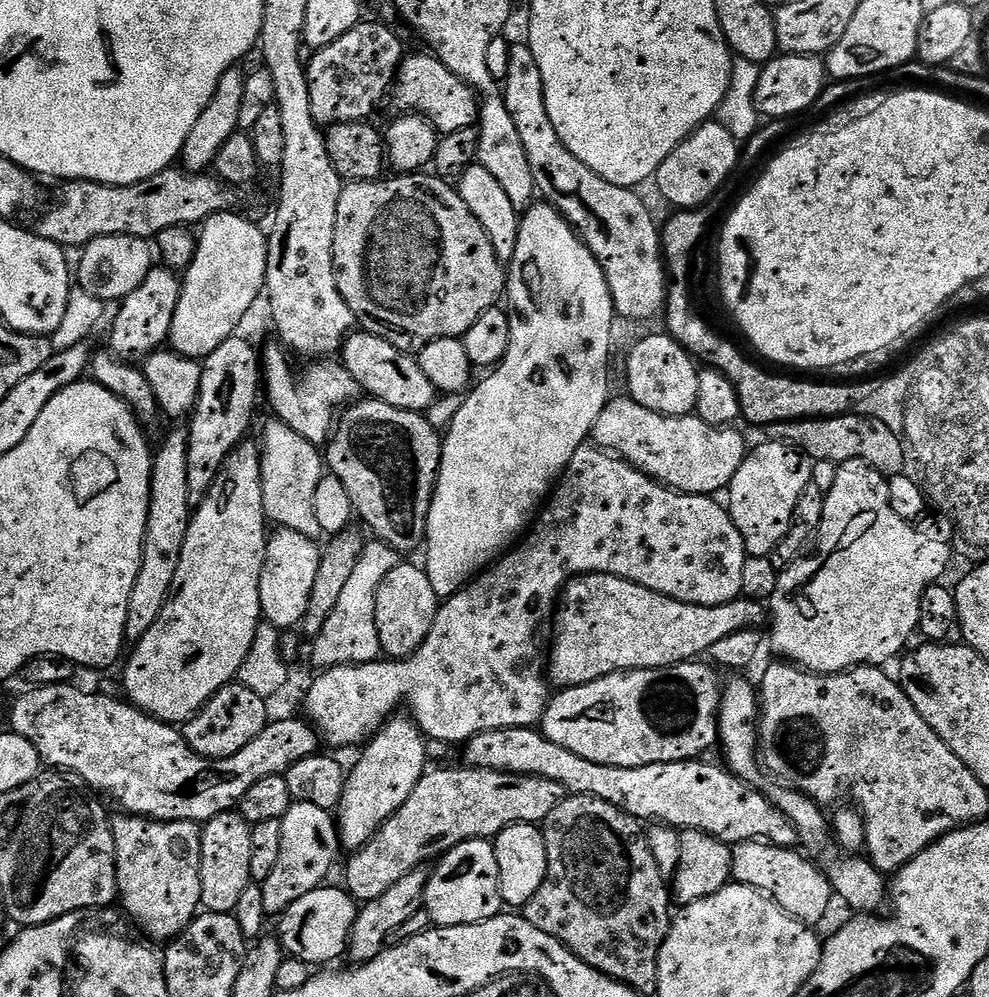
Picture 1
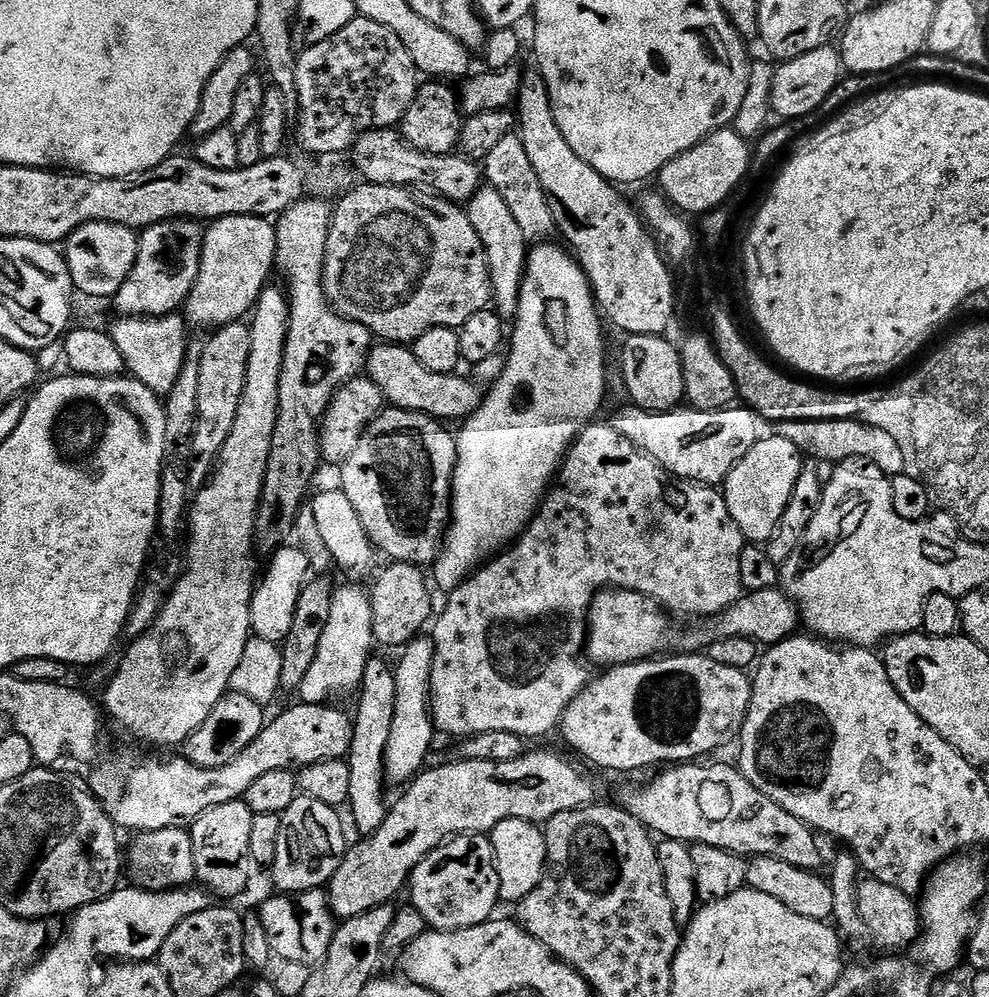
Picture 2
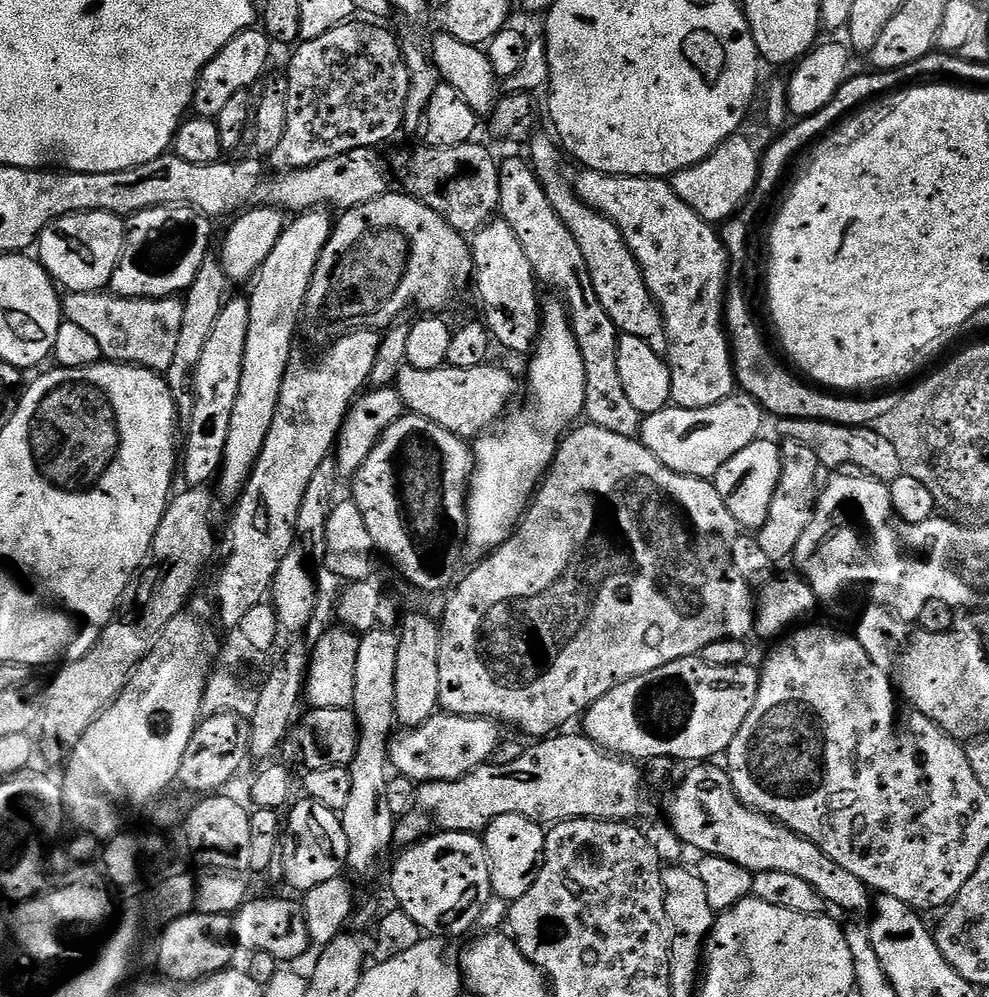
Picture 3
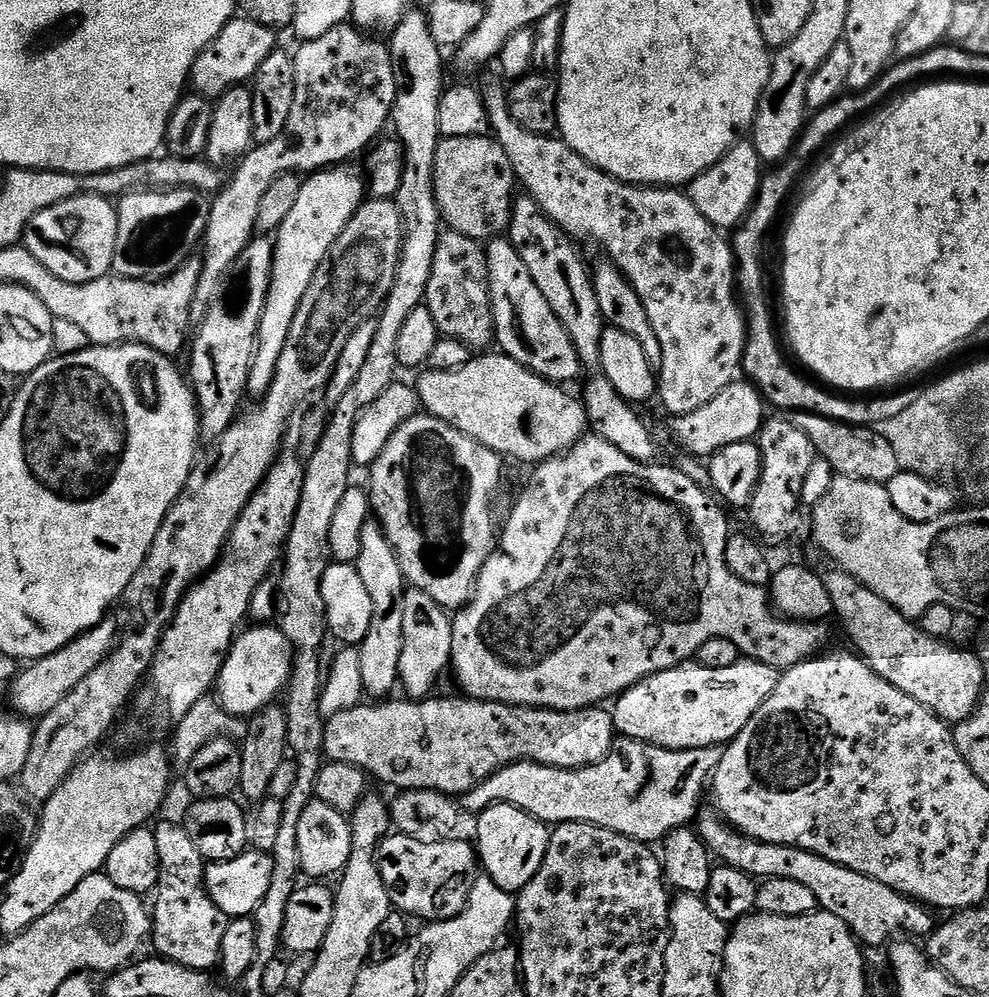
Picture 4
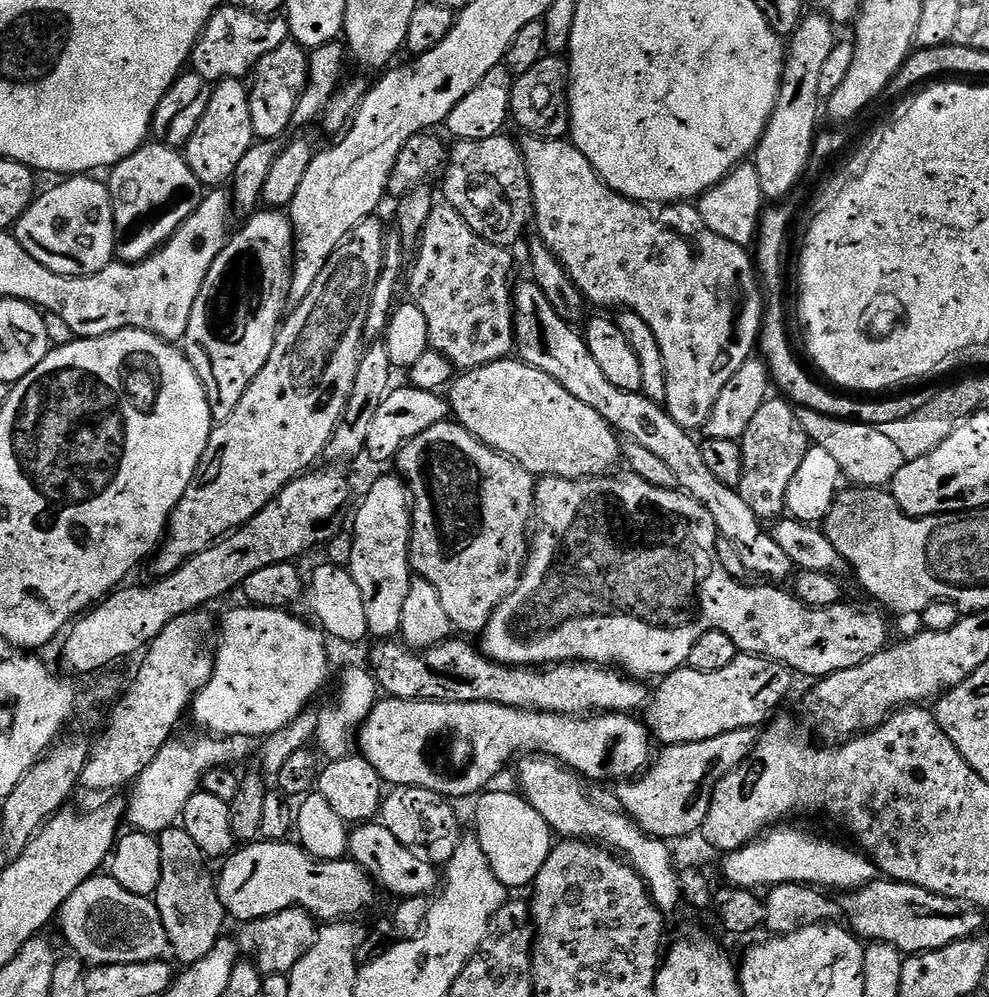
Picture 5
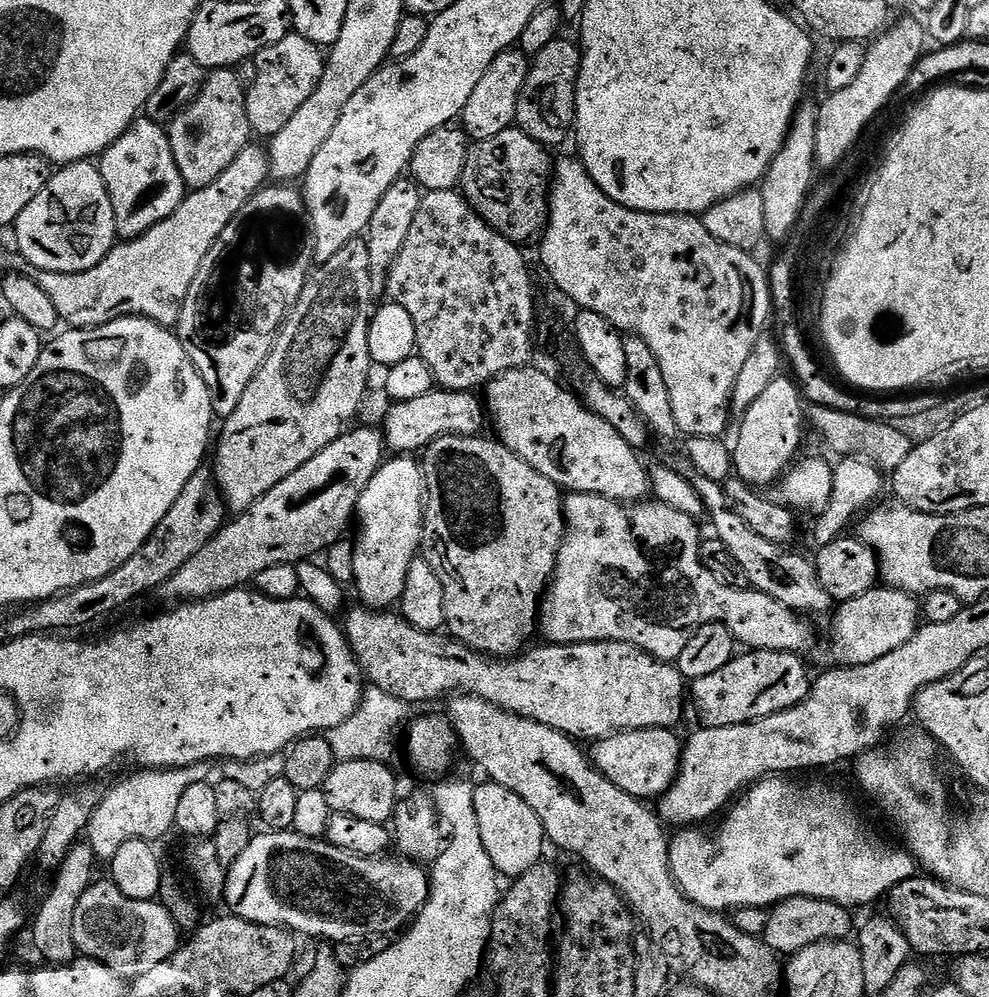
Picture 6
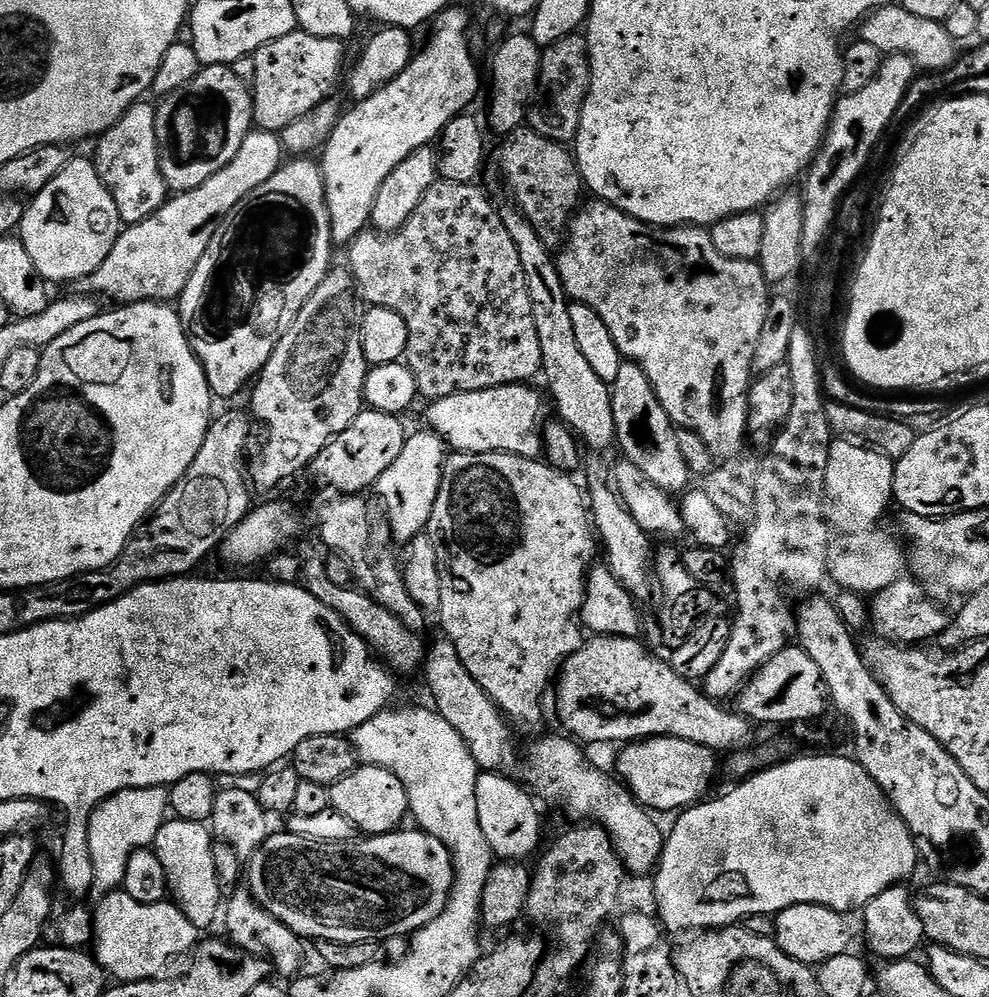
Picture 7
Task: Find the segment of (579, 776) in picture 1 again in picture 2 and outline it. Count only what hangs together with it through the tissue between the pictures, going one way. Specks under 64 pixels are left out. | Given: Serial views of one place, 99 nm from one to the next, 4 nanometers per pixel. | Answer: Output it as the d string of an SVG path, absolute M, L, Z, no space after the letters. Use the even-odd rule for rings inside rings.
M681 762L665 767L661 771L664 773L649 784L630 789L622 807L638 818L649 833L664 840L679 840L685 846L718 846L736 856L778 858L778 862L788 862L790 866L819 869L820 848L813 829L782 810L778 802L766 798L762 790L750 786L739 767L704 763L708 762Z

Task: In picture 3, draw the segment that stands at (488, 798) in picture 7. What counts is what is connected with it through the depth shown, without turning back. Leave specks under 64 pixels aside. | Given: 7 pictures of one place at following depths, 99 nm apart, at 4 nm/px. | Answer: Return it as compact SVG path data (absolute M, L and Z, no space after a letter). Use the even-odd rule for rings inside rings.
M502 814L502 818L494 818L482 833L484 849L488 855L490 866L490 882L495 899L511 902L522 898L530 886L534 886L540 861L544 859L544 838L546 832L530 818L522 818L522 814Z

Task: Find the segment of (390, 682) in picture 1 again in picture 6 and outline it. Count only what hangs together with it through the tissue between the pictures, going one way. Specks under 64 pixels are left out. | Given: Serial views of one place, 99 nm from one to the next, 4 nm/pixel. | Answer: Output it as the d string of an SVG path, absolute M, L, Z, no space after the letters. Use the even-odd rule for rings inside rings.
M574 492L563 497L564 541L556 555L556 573L540 601L538 632L549 644L585 644L617 640L650 653L656 660L674 662L686 642L707 624L724 624L745 649L805 654L816 644L813 621L782 606L770 594L723 584L706 567L700 554L702 535L697 517L682 514L659 502L632 502L625 506L598 494ZM877 586L862 594L862 598L843 601L832 618L832 656L835 663L856 668L866 662L878 662L878 658L894 654L898 646L906 646L921 626L922 604L911 592Z

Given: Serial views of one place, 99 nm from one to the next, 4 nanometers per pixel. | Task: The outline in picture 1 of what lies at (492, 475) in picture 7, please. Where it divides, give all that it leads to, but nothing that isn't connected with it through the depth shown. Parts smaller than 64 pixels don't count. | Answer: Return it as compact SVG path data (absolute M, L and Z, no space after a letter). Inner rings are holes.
M360 398L339 413L326 445L327 467L346 486L353 513L364 519L375 539L401 554L425 543L441 443L441 433L427 415L407 412L381 400Z

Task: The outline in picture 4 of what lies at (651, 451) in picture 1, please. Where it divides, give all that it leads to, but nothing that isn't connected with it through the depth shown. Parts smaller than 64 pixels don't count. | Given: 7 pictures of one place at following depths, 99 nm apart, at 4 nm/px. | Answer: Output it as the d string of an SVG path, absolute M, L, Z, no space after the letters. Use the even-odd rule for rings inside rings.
M744 378L732 381L726 390L722 390L706 406L698 406L685 416L677 416L671 421L672 432L683 451L689 456L710 458L718 450L726 446L734 446L738 442L755 441L760 435L761 427L766 419L766 401L760 395L759 388Z

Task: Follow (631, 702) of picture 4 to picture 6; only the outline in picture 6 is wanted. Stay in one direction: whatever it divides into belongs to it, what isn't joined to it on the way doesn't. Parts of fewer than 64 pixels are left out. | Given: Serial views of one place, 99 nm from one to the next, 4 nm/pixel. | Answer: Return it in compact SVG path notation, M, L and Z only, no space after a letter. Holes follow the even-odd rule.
M748 650L733 656L732 661L706 678L691 681L690 700L696 703L699 723L709 728L749 724L775 712L793 708L806 699L810 691L810 675L795 652Z

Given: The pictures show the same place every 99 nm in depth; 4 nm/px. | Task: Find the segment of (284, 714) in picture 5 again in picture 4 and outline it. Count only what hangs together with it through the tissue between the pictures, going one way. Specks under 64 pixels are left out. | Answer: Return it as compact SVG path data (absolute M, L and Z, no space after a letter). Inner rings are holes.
M252 626L249 632L241 631L232 641L228 661L222 666L214 689L220 707L230 716L251 718L264 708L275 705L288 687L293 655L290 642L275 626Z

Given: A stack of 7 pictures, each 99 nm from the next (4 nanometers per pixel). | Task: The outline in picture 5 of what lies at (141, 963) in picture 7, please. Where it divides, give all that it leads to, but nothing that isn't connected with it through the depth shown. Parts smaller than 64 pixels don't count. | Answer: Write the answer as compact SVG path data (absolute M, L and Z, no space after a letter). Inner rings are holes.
M97 874L82 882L61 906L59 924L65 942L73 948L71 951L92 966L150 962L169 951L166 930L154 900L123 889L111 874Z

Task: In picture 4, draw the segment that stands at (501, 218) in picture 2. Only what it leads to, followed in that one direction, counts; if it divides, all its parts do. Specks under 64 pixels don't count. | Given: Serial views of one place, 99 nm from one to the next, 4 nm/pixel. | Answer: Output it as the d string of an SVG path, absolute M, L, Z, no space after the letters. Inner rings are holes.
M497 238L487 241L486 262L488 263L490 302L492 303L494 330L496 331L494 340L497 345L500 343L499 351L503 355L514 358L514 362L526 366L542 379L551 380L554 384L568 386L571 380L578 379L582 365L574 350L574 342L570 338L570 334L566 334L558 314L554 314L554 310L550 310L550 302L546 302L542 290L538 290L537 284L534 283L534 277L530 275L530 270L526 270L526 262L522 262L522 254L518 254L518 250L514 250L514 246L507 238Z

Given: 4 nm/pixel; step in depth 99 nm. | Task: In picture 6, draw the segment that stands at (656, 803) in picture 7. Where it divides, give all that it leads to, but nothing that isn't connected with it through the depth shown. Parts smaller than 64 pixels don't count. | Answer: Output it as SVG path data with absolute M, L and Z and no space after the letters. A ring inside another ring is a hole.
M671 728L616 732L604 740L595 741L593 748L596 749L591 749L590 756L597 770L610 782L614 782L614 786L642 801L652 802L670 790L680 769L682 740L676 734Z

